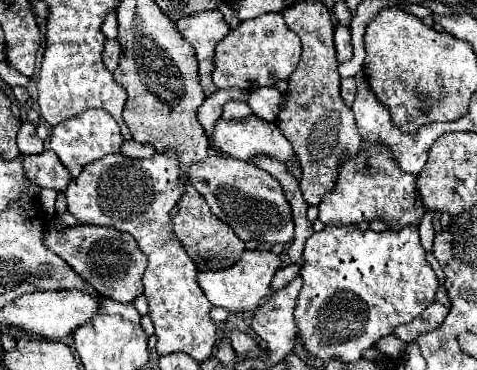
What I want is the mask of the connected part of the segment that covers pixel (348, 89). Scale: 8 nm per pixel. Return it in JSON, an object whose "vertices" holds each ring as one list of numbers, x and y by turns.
{"vertices":[[341,79,341,97,343,97,343,101,345,101,349,107,353,105,355,93,357,93,355,79]]}

